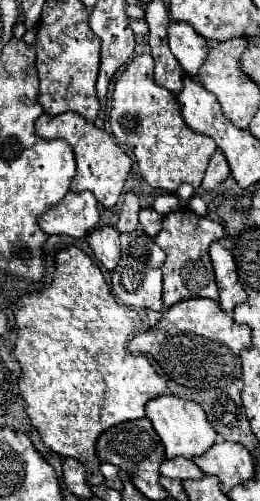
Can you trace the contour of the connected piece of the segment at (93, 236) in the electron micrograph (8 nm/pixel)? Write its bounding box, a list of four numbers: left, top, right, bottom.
[87,227,121,271]

